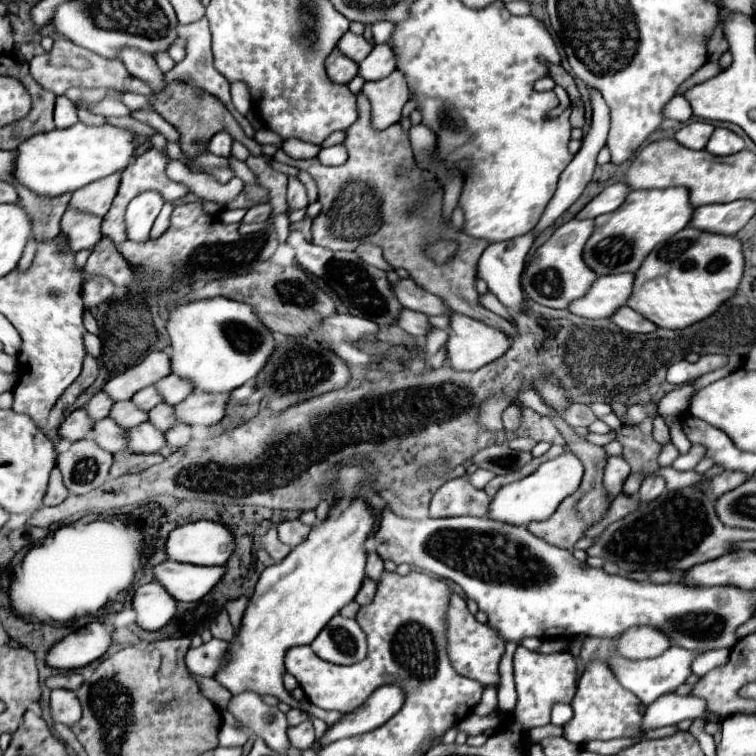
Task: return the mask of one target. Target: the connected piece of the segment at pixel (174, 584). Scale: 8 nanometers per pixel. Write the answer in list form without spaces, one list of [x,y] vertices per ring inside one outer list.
[[[162,561],[154,567],[154,579],[178,601],[202,599],[224,575],[224,567],[198,567],[178,561]]]

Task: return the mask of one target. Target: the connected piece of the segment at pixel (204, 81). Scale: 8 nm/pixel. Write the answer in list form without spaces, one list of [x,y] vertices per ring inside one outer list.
[[[202,17],[200,21],[192,23],[192,25],[180,25],[178,29],[180,29],[178,37],[184,39],[184,43],[186,43],[186,45],[184,45],[186,57],[184,57],[184,61],[180,61],[180,63],[168,73],[168,83],[170,83],[172,79],[190,79],[186,71],[192,71],[192,85],[196,85],[196,87],[200,87],[200,89],[204,89],[204,91],[210,91],[214,97],[218,97],[218,99],[228,107],[228,111],[234,115],[234,119],[240,123],[240,127],[244,129],[244,133],[246,133],[248,137],[254,137],[256,129],[252,127],[252,123],[250,123],[244,115],[240,115],[240,113],[236,111],[236,107],[232,105],[232,99],[230,99],[230,83],[228,83],[228,81],[214,69],[214,65],[212,65],[212,49],[210,49],[210,29],[208,29],[208,21]]]

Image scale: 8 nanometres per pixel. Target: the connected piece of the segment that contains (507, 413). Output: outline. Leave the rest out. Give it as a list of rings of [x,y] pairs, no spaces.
[[[516,403],[508,405],[508,407],[504,409],[504,413],[502,413],[504,431],[508,431],[508,433],[516,431],[516,429],[520,427],[520,423],[522,423],[522,417],[524,417],[524,413],[522,413],[522,407],[520,407],[520,405],[516,405]]]

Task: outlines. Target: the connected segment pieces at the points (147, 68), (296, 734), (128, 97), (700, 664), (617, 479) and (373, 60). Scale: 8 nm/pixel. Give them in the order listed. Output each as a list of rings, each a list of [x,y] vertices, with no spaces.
[[[126,47],[126,49],[122,49],[120,59],[126,65],[130,75],[134,75],[134,77],[138,77],[138,79],[142,79],[144,83],[150,85],[152,95],[160,95],[164,91],[164,87],[166,87],[164,85],[164,73],[158,71],[158,65],[154,63],[154,57]]]
[[[304,721],[304,723],[296,725],[296,727],[290,727],[288,729],[288,737],[290,737],[290,745],[296,747],[296,749],[302,749],[302,751],[310,749],[312,743],[316,741],[314,727],[312,727],[310,721]]]
[[[126,93],[120,97],[122,103],[130,109],[130,111],[140,111],[140,109],[152,109],[148,97],[142,97],[142,95],[132,95],[132,93]]]
[[[730,649],[706,651],[706,653],[702,653],[700,657],[694,659],[694,663],[692,663],[692,673],[696,673],[698,677],[700,677],[700,675],[706,675],[706,673],[712,671],[714,667],[722,667],[722,665],[728,661],[728,655],[730,655]]]
[[[612,455],[612,467],[604,467],[604,479],[602,479],[604,489],[608,493],[608,501],[610,501],[610,497],[614,497],[622,491],[622,485],[624,485],[624,479],[628,473],[630,473],[630,465],[624,461],[624,457]]]
[[[374,45],[372,53],[358,65],[358,75],[364,81],[378,81],[396,69],[394,51],[388,45]]]

